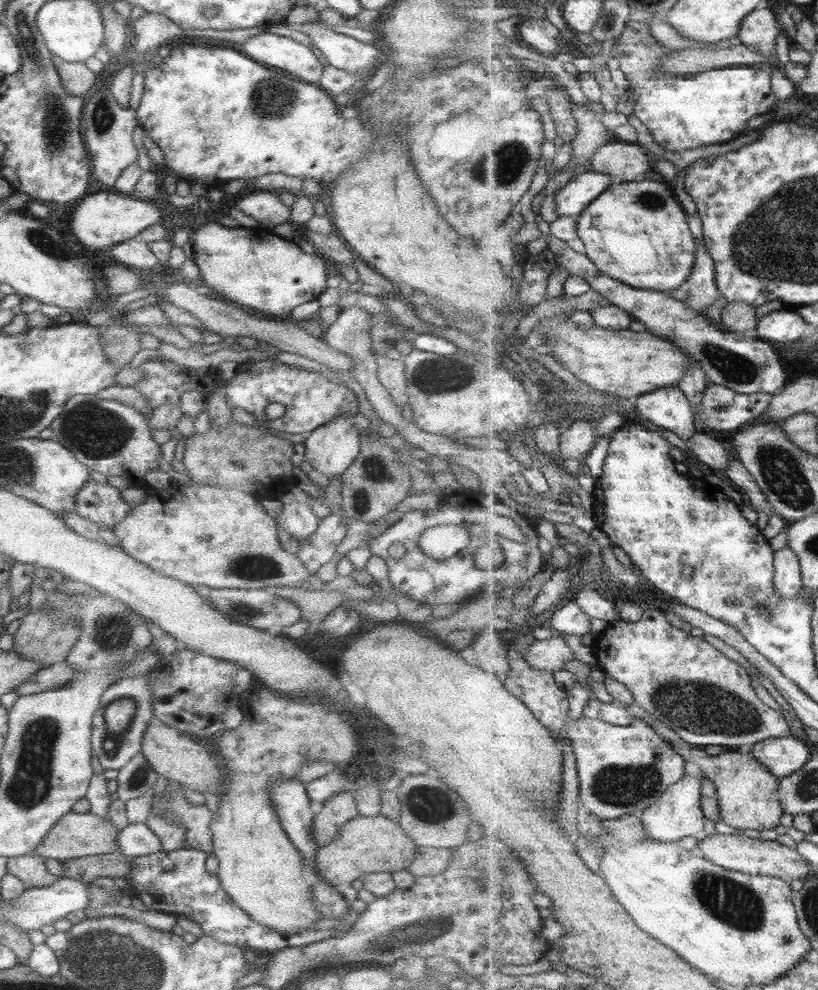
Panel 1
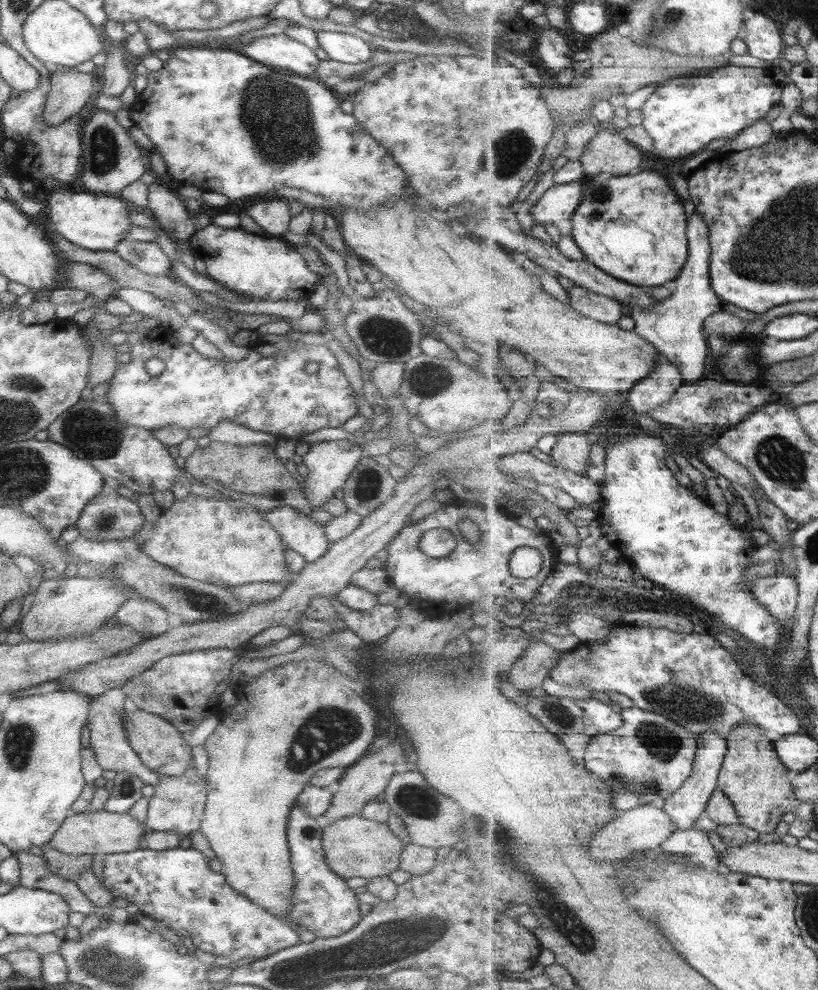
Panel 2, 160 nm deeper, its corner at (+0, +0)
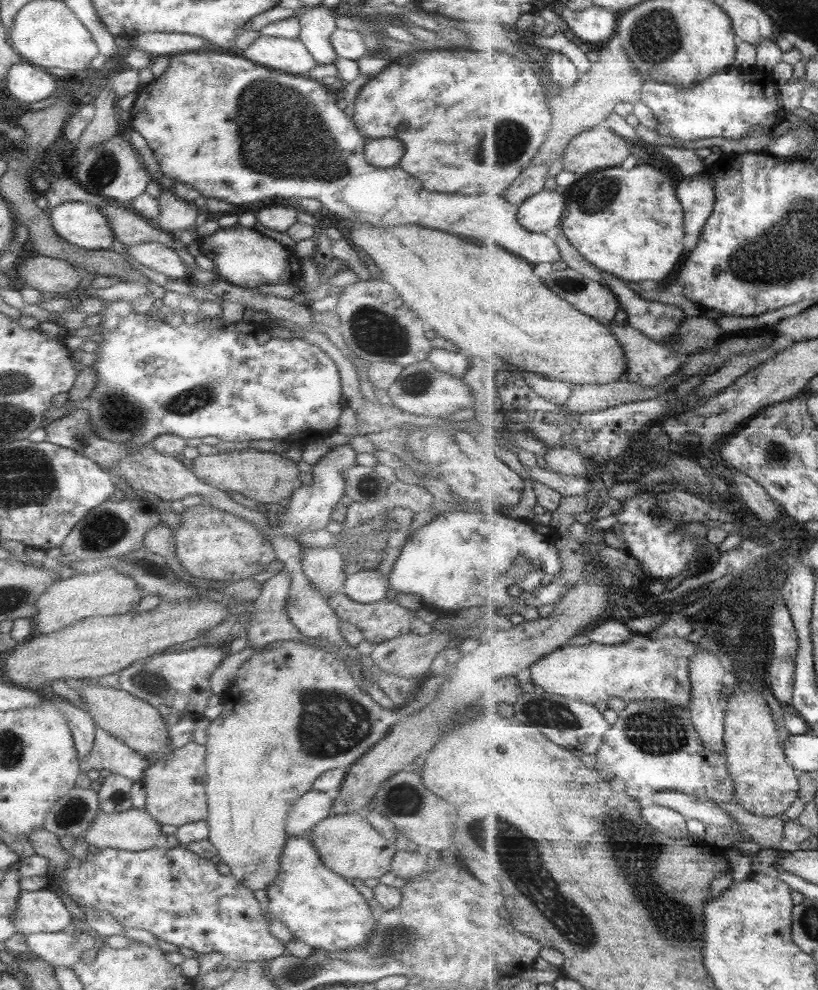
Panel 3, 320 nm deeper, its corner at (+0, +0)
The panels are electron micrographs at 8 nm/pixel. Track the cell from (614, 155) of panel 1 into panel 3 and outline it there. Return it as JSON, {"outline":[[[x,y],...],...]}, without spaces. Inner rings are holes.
{"outline":[[[600,125],[571,140],[565,149],[562,166],[564,171],[575,173],[581,180],[589,172],[621,166],[629,154],[629,140],[607,125]]]}

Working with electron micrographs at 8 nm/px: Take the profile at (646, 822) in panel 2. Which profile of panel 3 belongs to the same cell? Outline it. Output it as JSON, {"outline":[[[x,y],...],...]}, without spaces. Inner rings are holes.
{"outline":[[[644,803],[642,813],[645,820],[658,831],[676,839],[685,839],[689,830],[687,830],[687,818],[684,814],[667,808],[663,805]]]}

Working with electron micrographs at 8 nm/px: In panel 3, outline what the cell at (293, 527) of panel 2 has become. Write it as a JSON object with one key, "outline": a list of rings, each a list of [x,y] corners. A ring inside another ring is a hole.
{"outline":[[[327,546],[326,548],[302,548],[305,551],[302,559],[300,559],[302,573],[306,576],[306,579],[310,582],[310,585],[319,593],[325,597],[335,592],[341,593],[342,586],[344,585],[345,574],[342,570],[343,561],[341,556],[333,546]]]}

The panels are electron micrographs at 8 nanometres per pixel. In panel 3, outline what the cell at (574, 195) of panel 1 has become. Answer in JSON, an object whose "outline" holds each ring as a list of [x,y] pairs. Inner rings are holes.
{"outline":[[[559,187],[554,192],[543,190],[520,206],[519,225],[529,232],[554,234],[561,229],[563,220],[569,216],[568,202],[566,190]]]}

